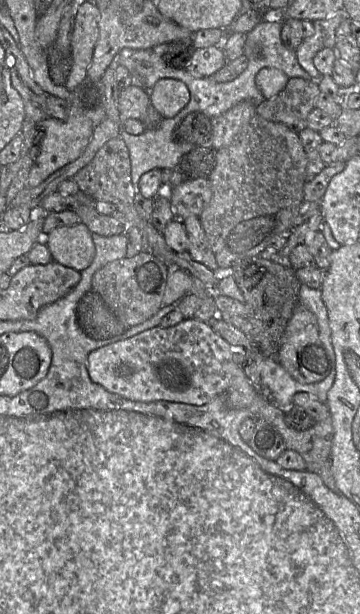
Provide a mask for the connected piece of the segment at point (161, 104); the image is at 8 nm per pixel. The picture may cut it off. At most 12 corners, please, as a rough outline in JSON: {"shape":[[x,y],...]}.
{"shape":[[160,79],[149,91],[163,118],[173,118],[190,100],[187,85]]}

